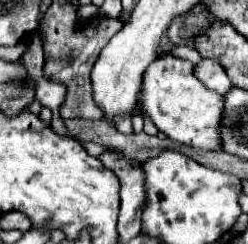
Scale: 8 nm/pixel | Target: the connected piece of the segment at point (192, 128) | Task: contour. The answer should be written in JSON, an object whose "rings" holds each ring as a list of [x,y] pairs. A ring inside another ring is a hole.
{"rings":[[[164,53],[144,73],[144,101],[142,109],[150,115],[158,131],[172,141],[198,147],[202,151],[220,151],[220,125],[224,117],[224,95],[206,89],[194,77],[194,65],[186,59]]]}

